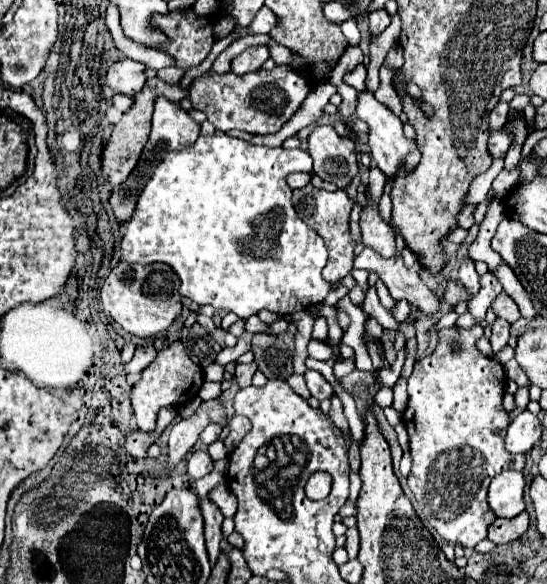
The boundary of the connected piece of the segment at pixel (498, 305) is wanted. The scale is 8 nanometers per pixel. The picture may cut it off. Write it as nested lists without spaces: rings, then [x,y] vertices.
[[[500,292],[500,294],[498,294],[498,298],[492,302],[492,310],[494,310],[494,314],[496,314],[498,318],[508,320],[510,324],[520,318],[518,306],[514,306],[514,300],[512,300],[506,292]]]

